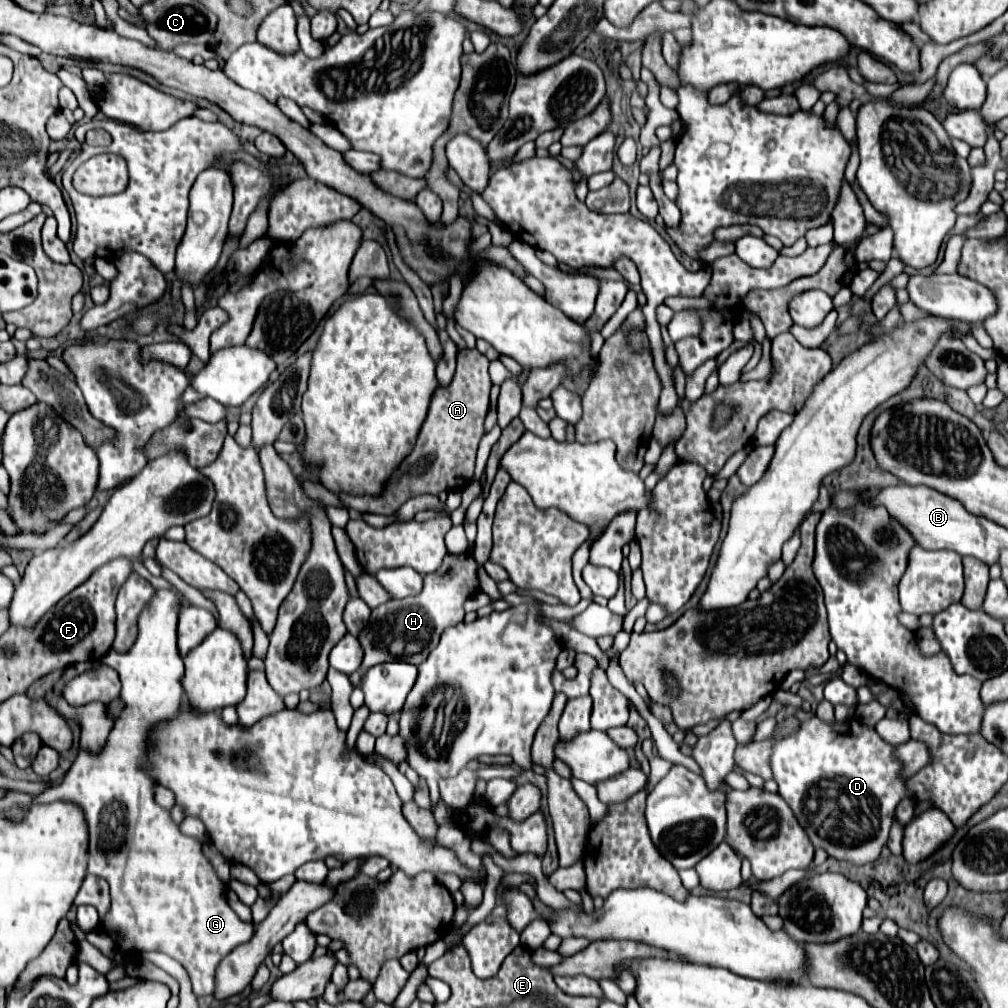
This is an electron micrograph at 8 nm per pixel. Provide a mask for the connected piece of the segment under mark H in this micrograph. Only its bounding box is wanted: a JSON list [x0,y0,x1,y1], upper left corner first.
[359,552,479,670]

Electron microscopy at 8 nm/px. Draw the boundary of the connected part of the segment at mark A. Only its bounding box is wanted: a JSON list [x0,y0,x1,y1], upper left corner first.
[339,348,491,514]

